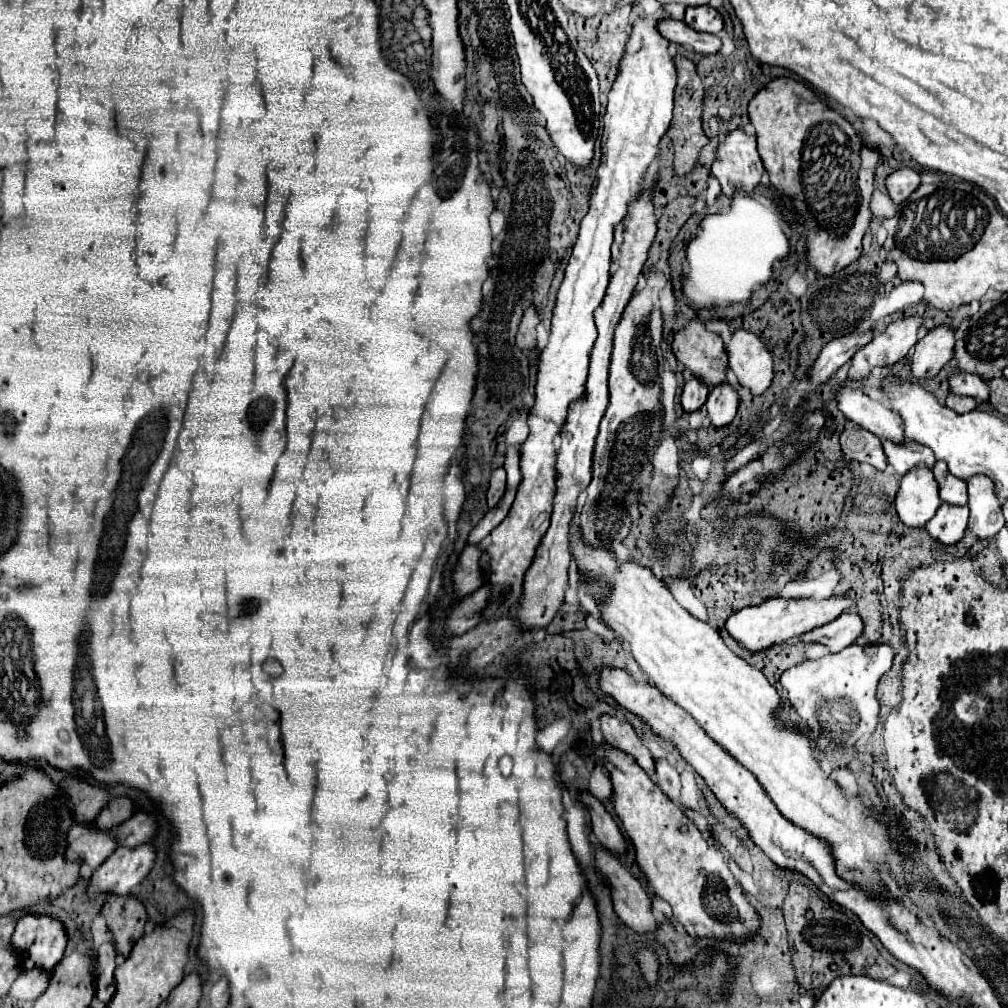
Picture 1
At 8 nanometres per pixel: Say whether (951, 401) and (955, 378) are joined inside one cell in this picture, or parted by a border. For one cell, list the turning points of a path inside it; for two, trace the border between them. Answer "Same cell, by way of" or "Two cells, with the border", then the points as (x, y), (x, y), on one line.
Two cells, with the border (951, 392), (954, 393), (954, 395), (974, 397), (974, 399), (977, 400), (977, 402), (979, 403)

